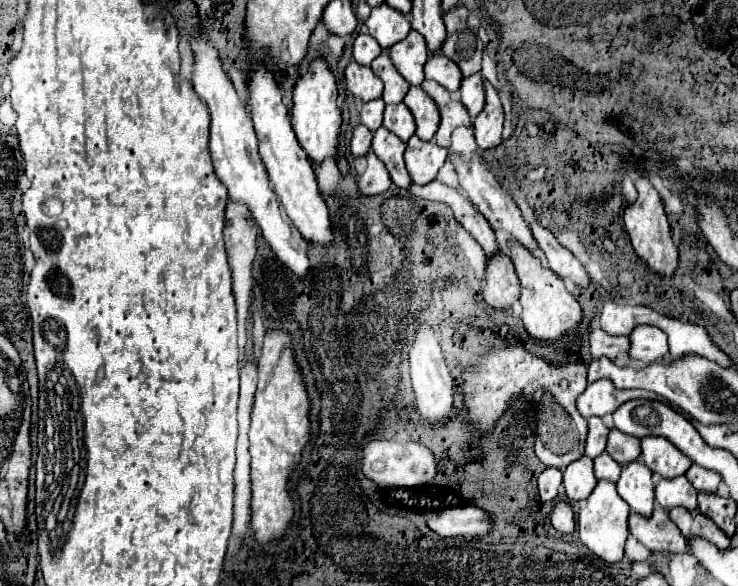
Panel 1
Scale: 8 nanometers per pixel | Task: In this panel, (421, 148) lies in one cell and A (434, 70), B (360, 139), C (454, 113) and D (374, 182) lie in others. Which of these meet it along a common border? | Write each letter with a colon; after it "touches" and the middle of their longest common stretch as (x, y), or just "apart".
A: apart
B: apart
C: touches (439, 145)
D: apart

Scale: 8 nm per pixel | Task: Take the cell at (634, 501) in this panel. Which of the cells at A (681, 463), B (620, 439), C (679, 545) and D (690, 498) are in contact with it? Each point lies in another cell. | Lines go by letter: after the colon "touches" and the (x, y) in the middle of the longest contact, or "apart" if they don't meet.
A: touches (648, 467)
B: touches (631, 461)
C: touches (642, 515)
D: touches (654, 492)

